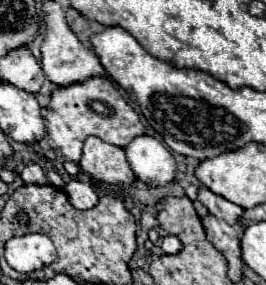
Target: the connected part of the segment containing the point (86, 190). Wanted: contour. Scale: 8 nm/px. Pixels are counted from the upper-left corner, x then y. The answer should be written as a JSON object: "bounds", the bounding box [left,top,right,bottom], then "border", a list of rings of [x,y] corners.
{"bounds":[65,179,99,209],"border":[[[73,179],[71,183],[65,185],[65,193],[69,195],[69,201],[77,207],[77,209],[91,209],[99,203],[97,193],[89,187],[89,183],[81,183],[77,179]]]}

